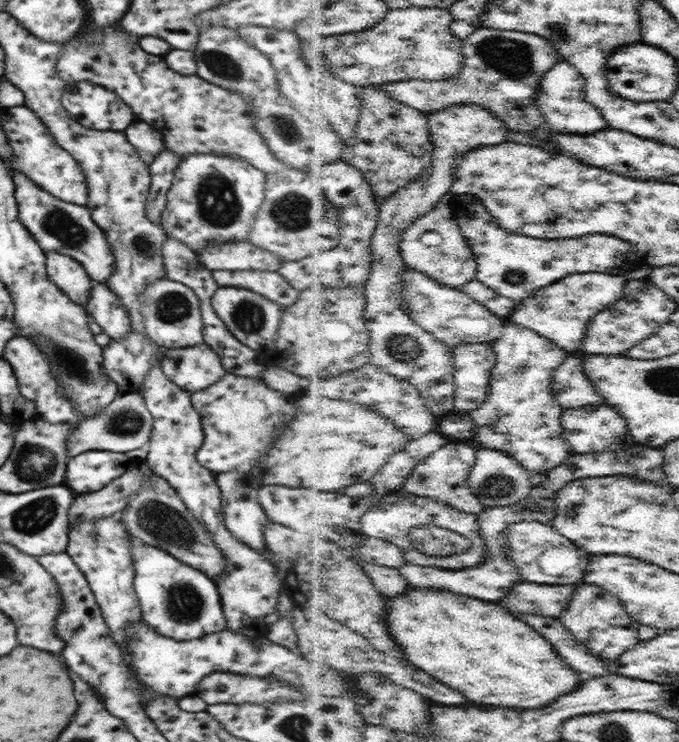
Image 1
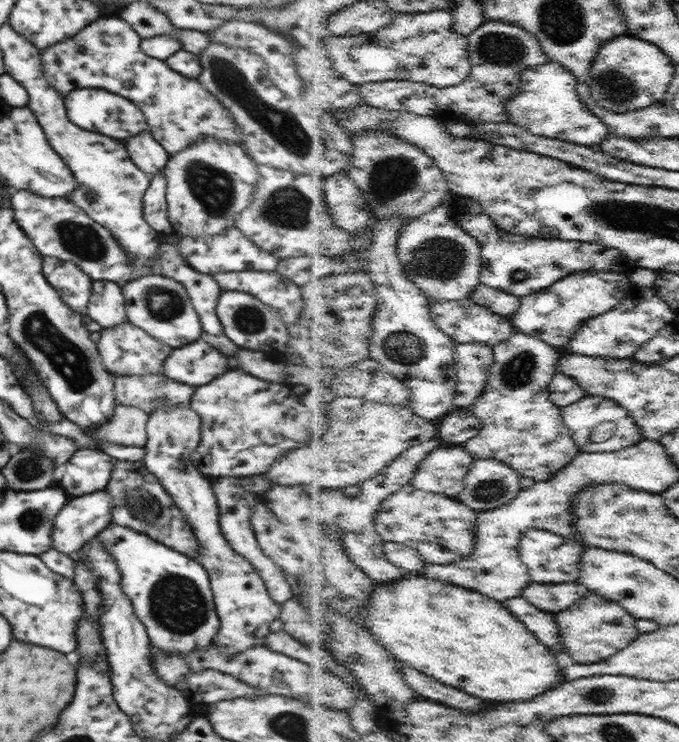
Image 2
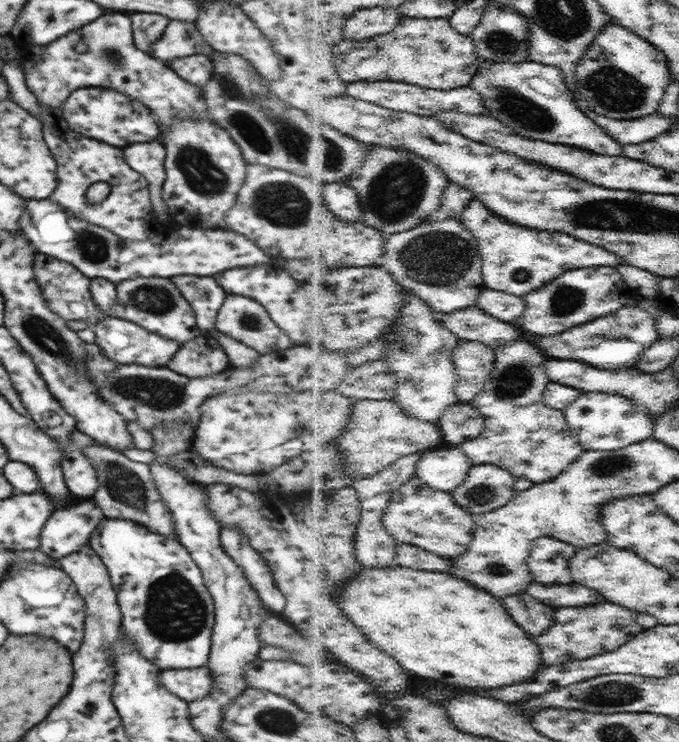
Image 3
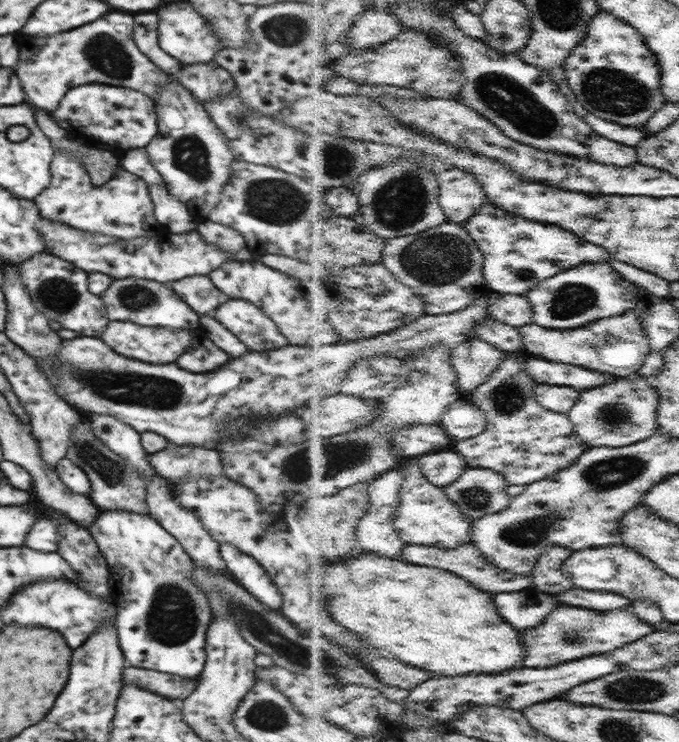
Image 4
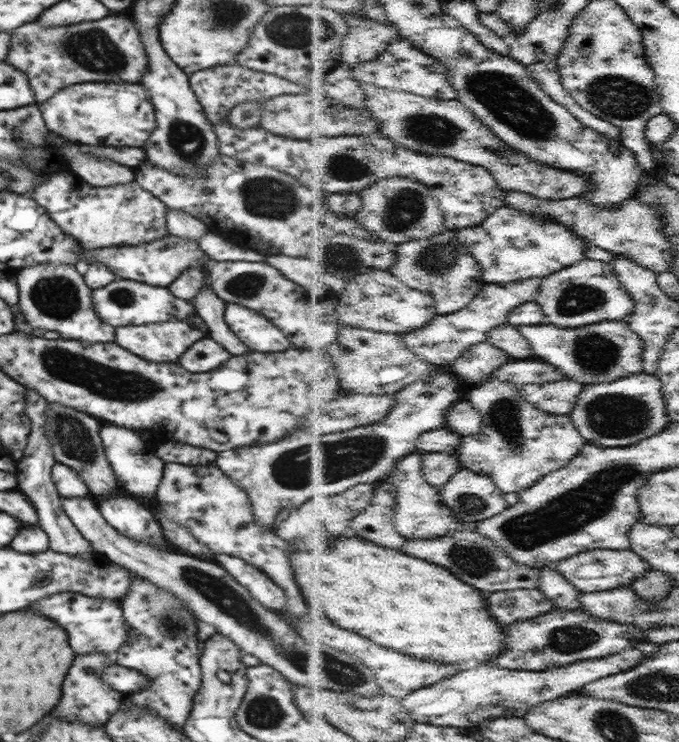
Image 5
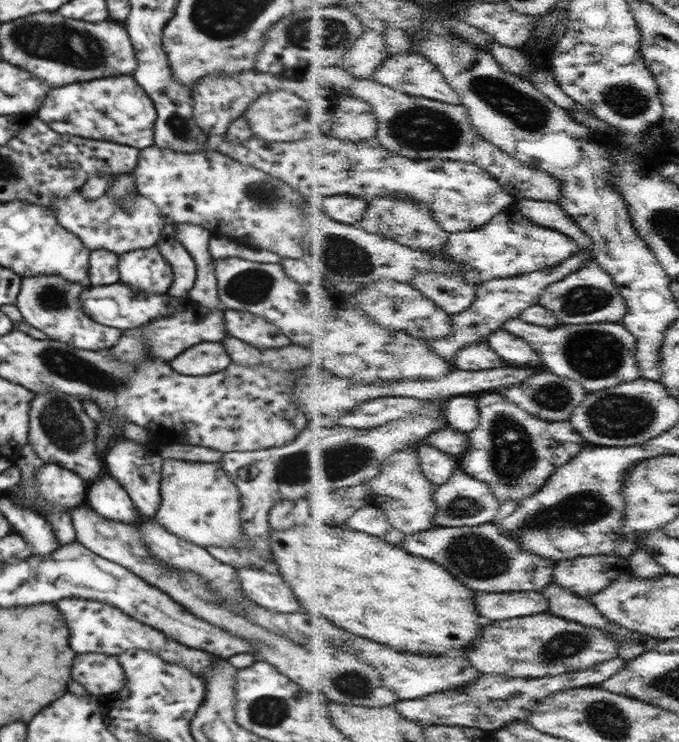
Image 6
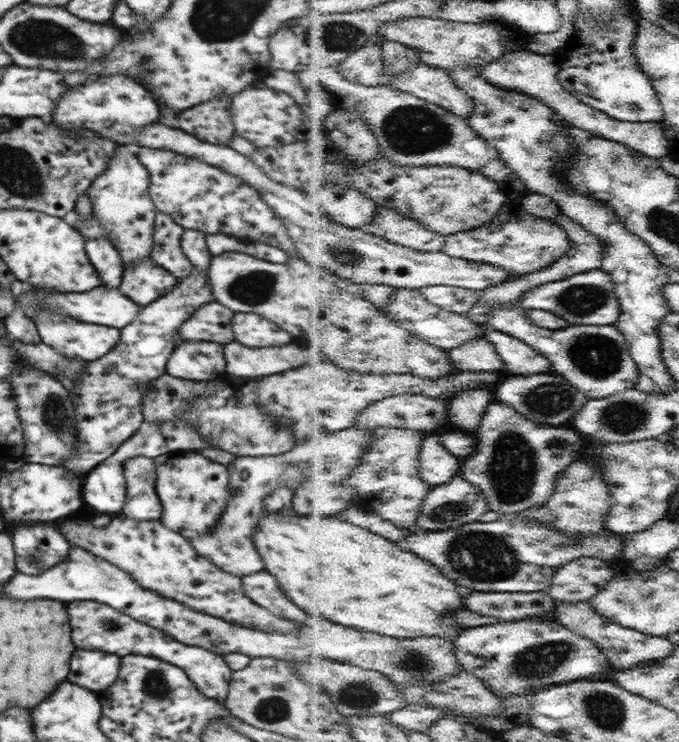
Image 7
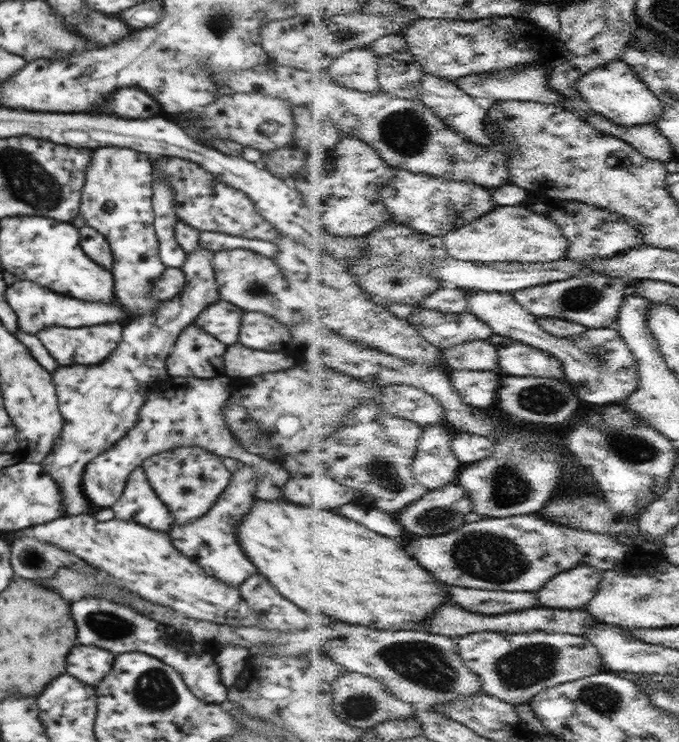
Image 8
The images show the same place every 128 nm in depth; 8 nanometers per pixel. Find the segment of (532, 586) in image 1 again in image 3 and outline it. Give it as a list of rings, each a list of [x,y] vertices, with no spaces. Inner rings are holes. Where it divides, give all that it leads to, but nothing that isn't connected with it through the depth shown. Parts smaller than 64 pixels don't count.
[[[534,581],[528,591],[532,596],[538,598],[538,600],[542,600],[544,604],[550,604],[550,606],[556,607],[557,609],[596,604],[608,599],[599,590],[591,589],[590,587],[576,582],[549,585]]]

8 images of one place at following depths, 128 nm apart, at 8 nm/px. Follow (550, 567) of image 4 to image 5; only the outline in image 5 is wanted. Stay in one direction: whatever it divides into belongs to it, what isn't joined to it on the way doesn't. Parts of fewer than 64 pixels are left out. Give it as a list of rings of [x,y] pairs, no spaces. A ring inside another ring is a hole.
[[[553,568],[542,574],[540,589],[554,601],[555,606],[562,609],[584,609],[582,595],[584,593],[562,574]]]

